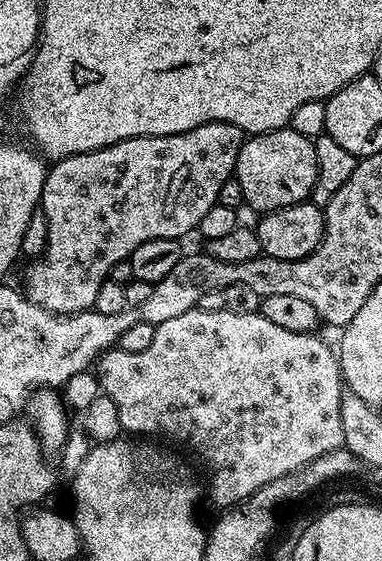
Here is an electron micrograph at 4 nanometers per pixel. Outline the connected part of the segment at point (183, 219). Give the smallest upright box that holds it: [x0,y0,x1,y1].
[23,122,243,312]

